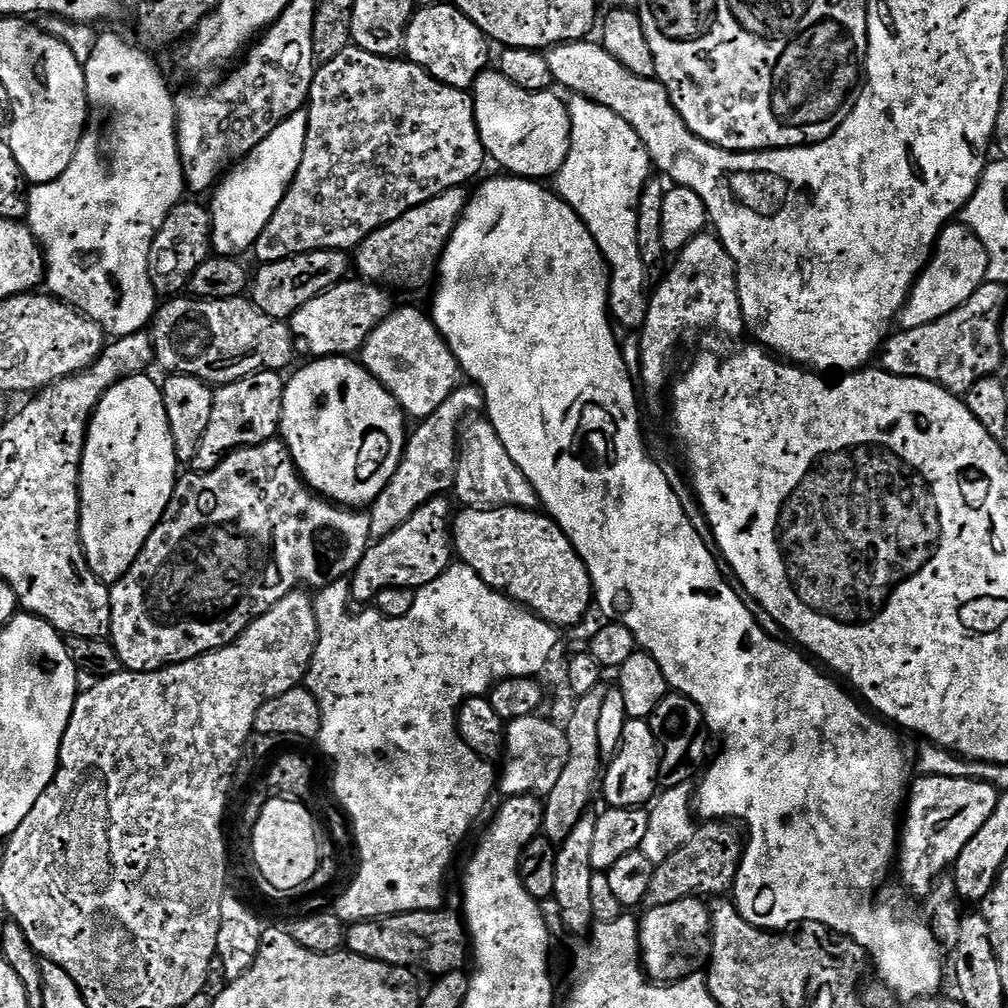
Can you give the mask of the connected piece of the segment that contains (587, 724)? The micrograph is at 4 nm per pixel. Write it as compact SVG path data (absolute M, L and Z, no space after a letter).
M599 686L582 694L575 701L572 713L568 716L568 724L564 728L566 738L570 742L570 754L566 762L566 770L562 770L554 790L546 793L544 805L543 835L553 844L559 846L564 839L578 826L580 819L589 811L588 803L592 800L592 791L597 791L598 781L602 776L602 757L598 746L598 721L602 711L602 701L605 700L608 688Z

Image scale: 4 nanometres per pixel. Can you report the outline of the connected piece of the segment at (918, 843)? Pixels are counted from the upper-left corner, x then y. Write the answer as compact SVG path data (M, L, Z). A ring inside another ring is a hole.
M921 775L920 781L913 783L910 788L910 795L906 800L906 813L908 817L903 817L902 831L898 836L898 868L900 864L900 876L904 879L904 884L913 892L914 895L919 898L927 896L928 892L932 888L932 883L940 874L949 871L955 865L958 854L962 850L962 846L966 846L966 842L970 842L970 838L974 838L974 834L978 834L978 830L982 830L982 826L986 822L986 818L990 818L990 814L994 814L994 806L998 802L1000 792L994 787L990 786L986 782L978 782L977 780L967 780L966 778L946 778L945 776L926 776Z

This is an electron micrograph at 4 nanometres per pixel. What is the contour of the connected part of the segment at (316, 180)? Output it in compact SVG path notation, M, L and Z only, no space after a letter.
M355 46L342 50L342 54L338 54L338 58L317 67L316 76L312 79L310 86L306 111L308 113L308 129L298 174L294 174L292 184L286 190L282 202L278 202L278 210L274 210L274 218L270 218L270 222L266 222L266 230L262 230L262 234L258 234L256 239L254 255L257 256L260 264L282 262L291 256L317 252L323 248L355 250L370 234L374 234L374 230L394 222L394 218L402 218L402 214L406 214L406 210L414 210L414 206L422 206L422 202L430 202L430 198L438 198L438 194L442 194L446 190L465 187L469 183L467 180L474 179L484 168L486 153L476 125L475 99L465 89L451 88L443 84L441 80L434 79L425 68L419 68L417 64L413 64L407 58L370 54Z

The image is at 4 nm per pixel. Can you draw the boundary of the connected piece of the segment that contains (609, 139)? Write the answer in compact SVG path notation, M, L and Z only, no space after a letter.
M573 95L571 99L567 101L572 127L570 150L566 154L566 162L554 177L554 191L578 213L584 225L590 230L594 242L598 242L598 250L604 256L608 269L608 311L611 319L619 327L621 324L624 328L638 330L646 322L650 295L648 289L650 269L638 254L638 202L654 165L648 156L646 146L638 138L630 122L618 118L614 110L588 100L585 96Z

